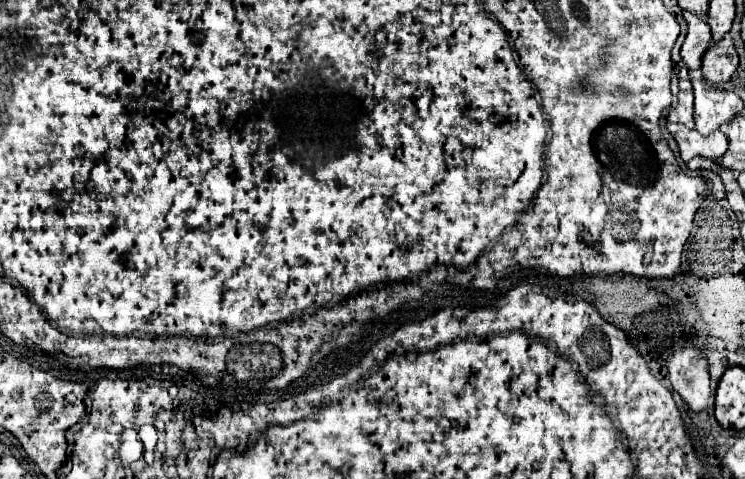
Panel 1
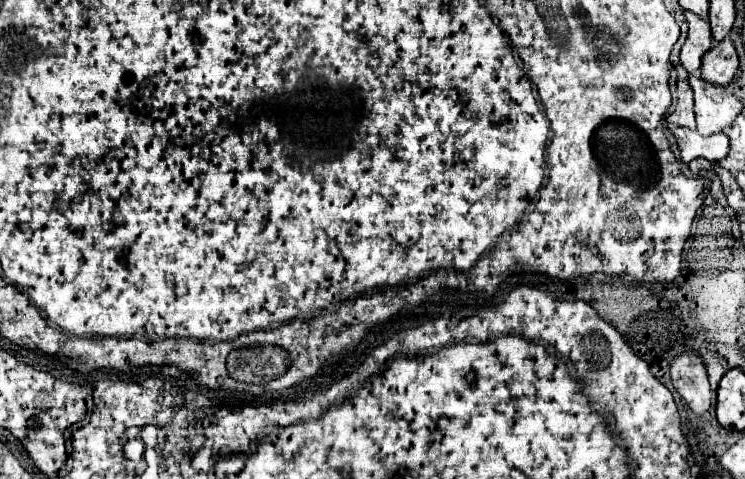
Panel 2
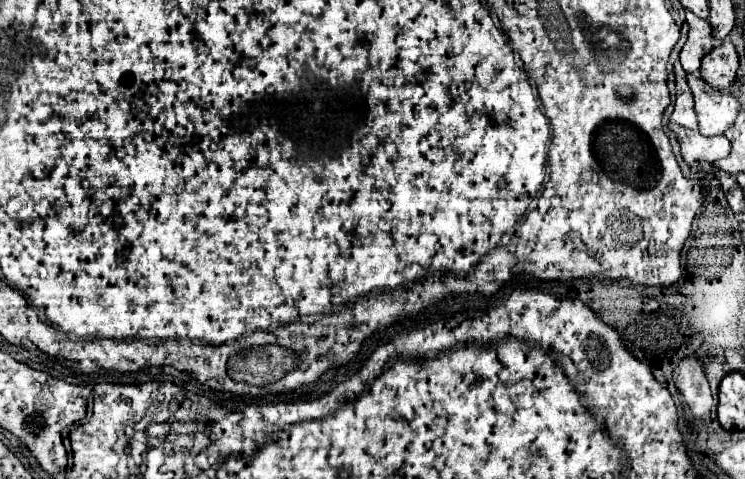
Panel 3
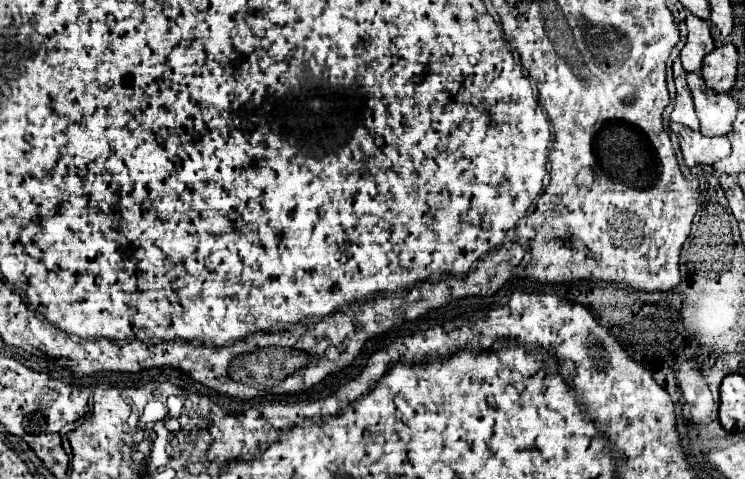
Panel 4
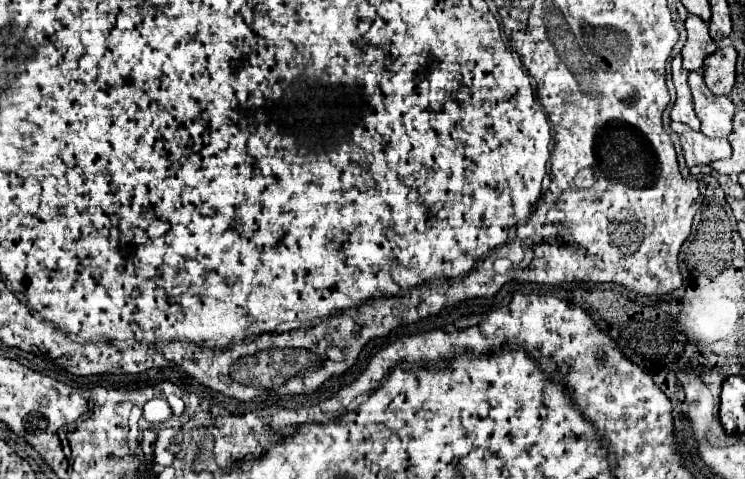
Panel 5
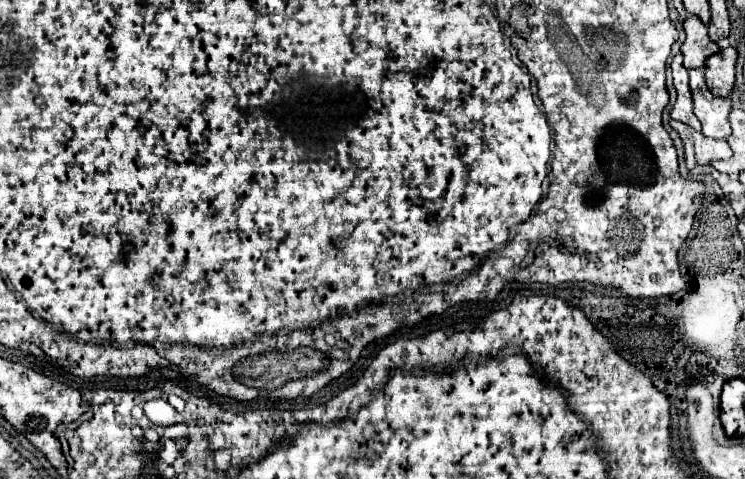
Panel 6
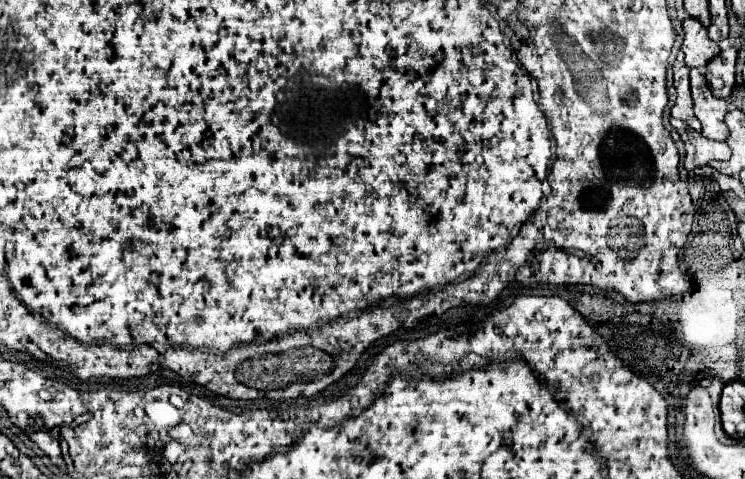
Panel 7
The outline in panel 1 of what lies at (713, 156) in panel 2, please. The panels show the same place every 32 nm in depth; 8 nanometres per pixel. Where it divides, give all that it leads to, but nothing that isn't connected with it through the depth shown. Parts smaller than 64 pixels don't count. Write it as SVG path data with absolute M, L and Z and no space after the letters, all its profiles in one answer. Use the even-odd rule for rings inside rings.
M666 124L666 128L674 136L674 140L678 142L680 158L684 162L688 162L688 160L692 160L696 156L718 160L728 150L728 140L720 130L714 132L714 134L702 136L700 132L690 130L690 128L682 126L682 124Z

